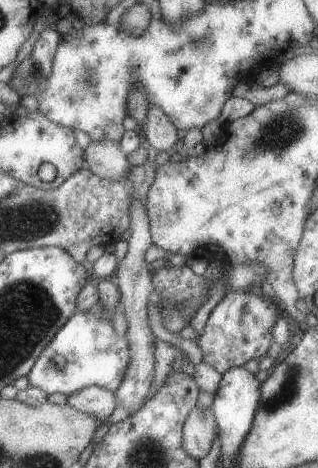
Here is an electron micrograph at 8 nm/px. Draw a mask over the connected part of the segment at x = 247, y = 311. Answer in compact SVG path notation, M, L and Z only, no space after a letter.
M231 290L210 311L203 333L199 336L197 344L202 352L201 361L222 375L228 369L243 366L250 359L262 358L274 342L271 330L280 318L278 311L277 303L266 295Z

